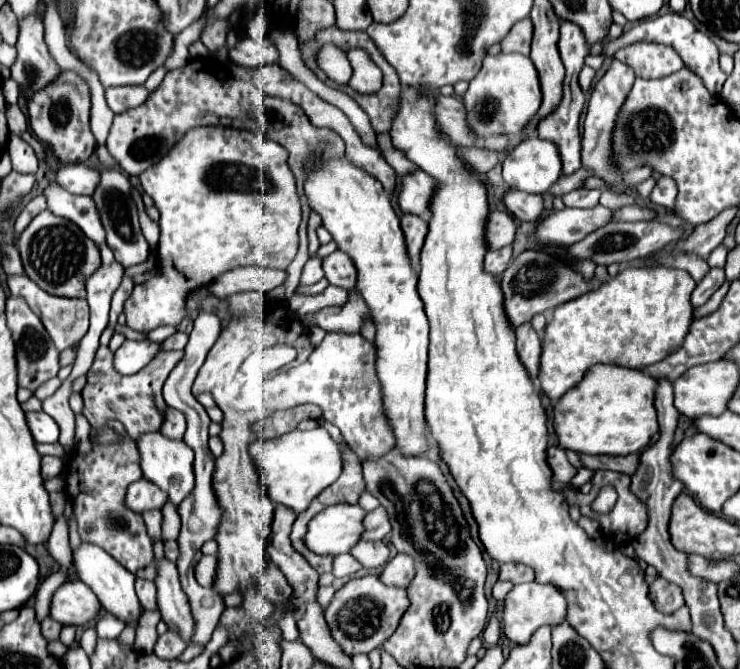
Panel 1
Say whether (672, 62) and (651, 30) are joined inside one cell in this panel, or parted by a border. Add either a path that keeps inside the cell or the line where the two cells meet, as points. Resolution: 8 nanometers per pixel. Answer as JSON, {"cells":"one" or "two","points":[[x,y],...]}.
{"cells":"two","points":[[614,57],[621,49],[632,46],[632,44],[651,42],[672,47],[682,58],[685,67]]}

